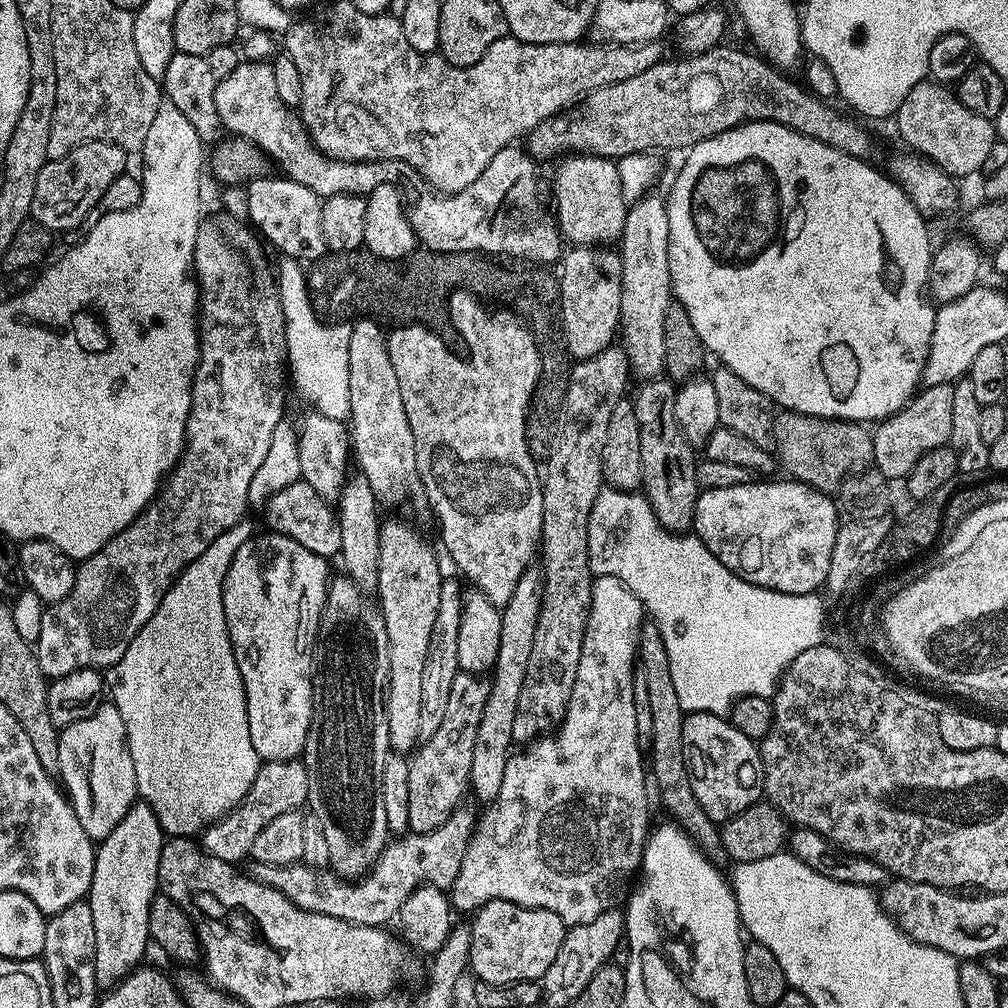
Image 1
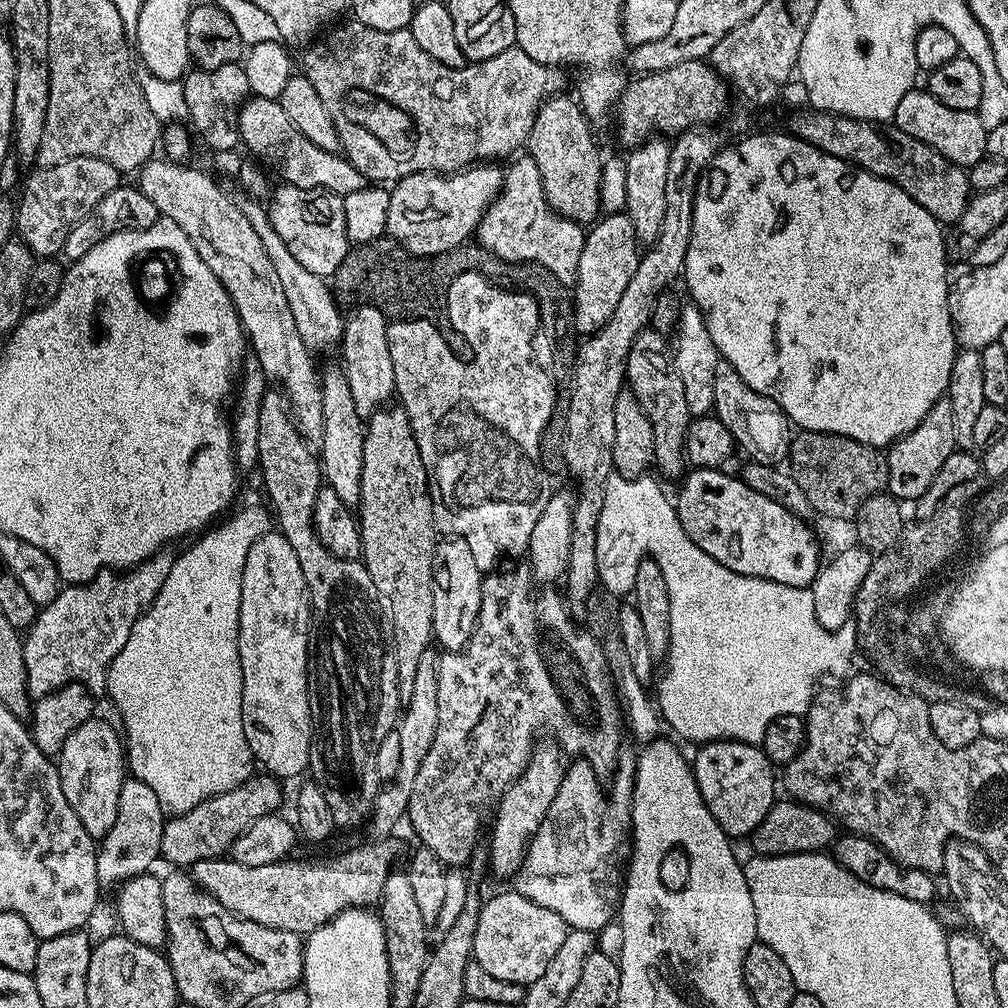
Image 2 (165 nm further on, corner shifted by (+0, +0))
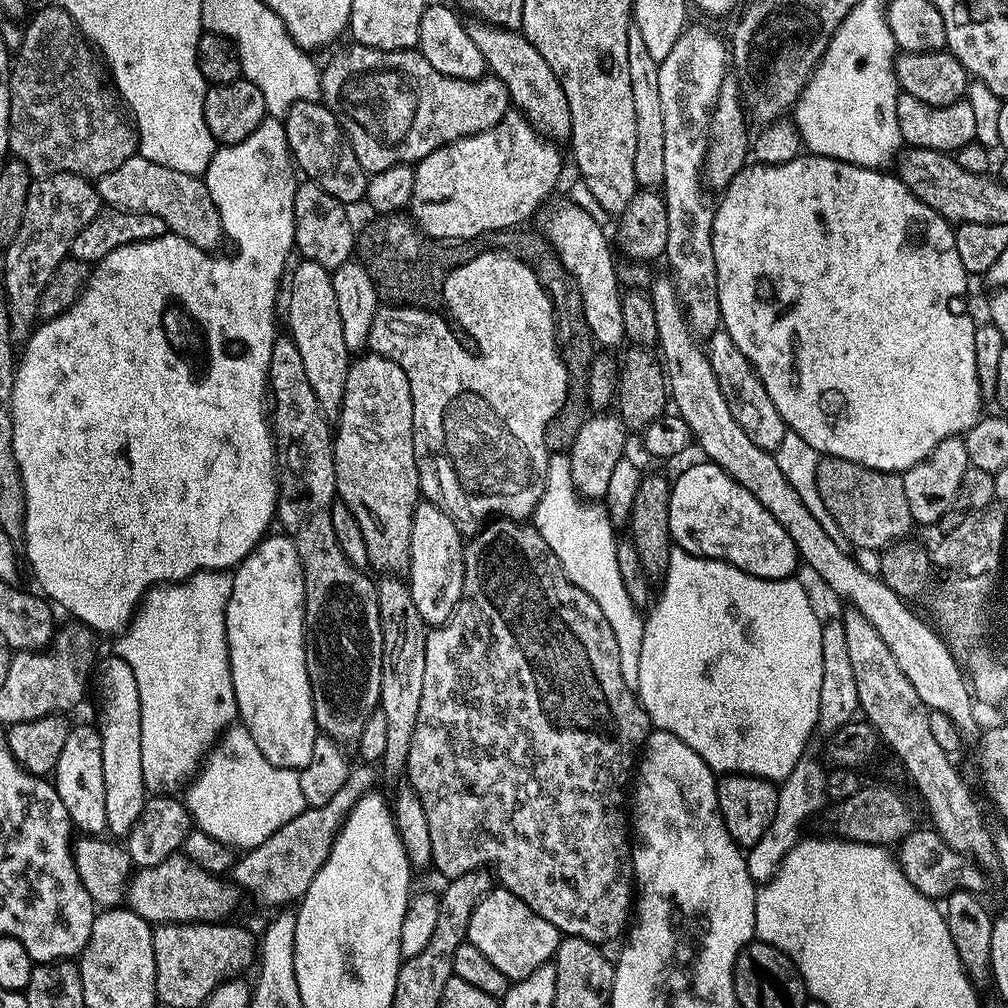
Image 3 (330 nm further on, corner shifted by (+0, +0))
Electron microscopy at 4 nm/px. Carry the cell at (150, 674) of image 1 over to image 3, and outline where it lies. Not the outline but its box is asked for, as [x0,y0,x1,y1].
[114,570,237,794]

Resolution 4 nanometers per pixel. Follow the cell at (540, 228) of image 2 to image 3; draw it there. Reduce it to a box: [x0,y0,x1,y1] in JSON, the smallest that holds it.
[542,204,625,350]

